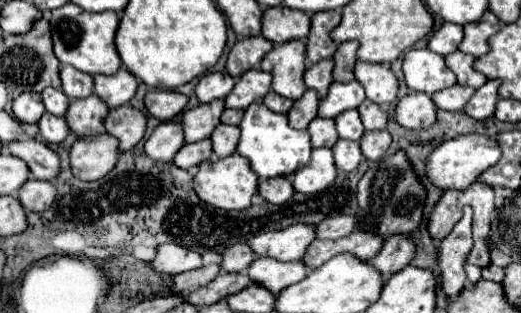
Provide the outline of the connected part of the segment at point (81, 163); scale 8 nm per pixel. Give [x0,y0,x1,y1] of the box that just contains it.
[71,133,119,181]

